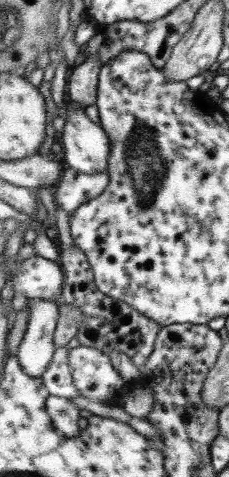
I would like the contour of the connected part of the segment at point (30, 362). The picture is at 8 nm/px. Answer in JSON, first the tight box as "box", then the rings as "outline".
{"box":[18,298,60,378],"outline":[[[46,298],[29,299],[29,324],[24,339],[22,340],[18,357],[23,364],[24,371],[32,377],[42,378],[47,373],[51,361],[55,357],[55,329],[60,317],[60,304]]]}

